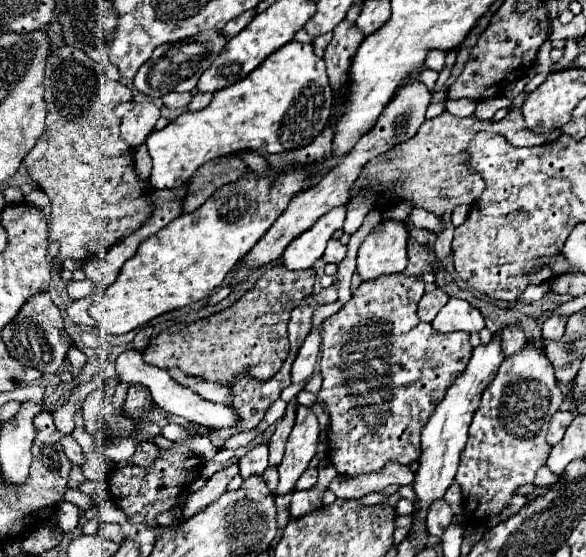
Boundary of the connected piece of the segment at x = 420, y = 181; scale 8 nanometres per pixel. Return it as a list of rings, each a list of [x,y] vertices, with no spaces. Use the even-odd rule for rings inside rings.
[[[520,109],[510,111],[498,123],[478,121],[474,115],[462,119],[462,117],[454,117],[444,111],[436,119],[426,121],[420,127],[420,131],[412,139],[402,143],[400,147],[394,147],[386,155],[372,159],[364,167],[360,179],[354,183],[352,195],[366,191],[366,189],[362,189],[362,185],[372,185],[372,197],[378,205],[392,201],[392,199],[412,199],[416,207],[422,207],[436,215],[444,215],[446,211],[452,211],[456,205],[462,205],[462,203],[466,203],[466,205],[474,203],[480,197],[480,193],[484,191],[484,181],[480,175],[476,175],[474,171],[468,171],[468,167],[464,167],[464,163],[468,159],[468,155],[464,155],[464,151],[468,149],[468,139],[472,139],[472,135],[476,135],[476,131],[502,133],[504,139],[508,139],[508,143],[512,143],[514,147],[544,145],[544,141],[548,137],[548,135],[536,135],[536,133],[528,131],[524,127]]]

